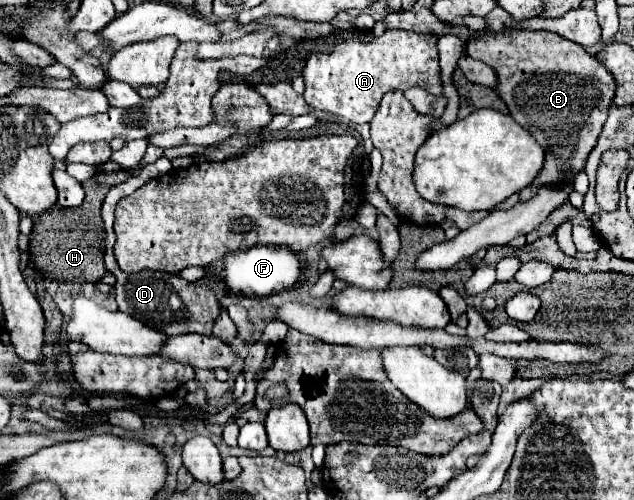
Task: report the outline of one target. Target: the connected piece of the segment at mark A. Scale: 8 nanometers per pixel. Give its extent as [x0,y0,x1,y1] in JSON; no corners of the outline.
[303,29,443,123]

